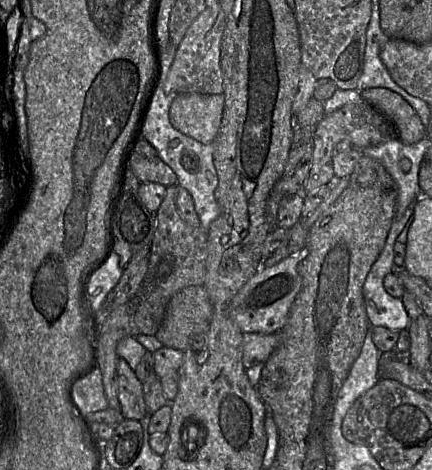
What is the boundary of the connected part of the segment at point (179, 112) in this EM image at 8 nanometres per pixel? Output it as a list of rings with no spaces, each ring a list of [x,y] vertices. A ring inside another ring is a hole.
[[[178,93],[169,107],[169,121],[181,133],[212,143],[220,127],[224,94]]]

